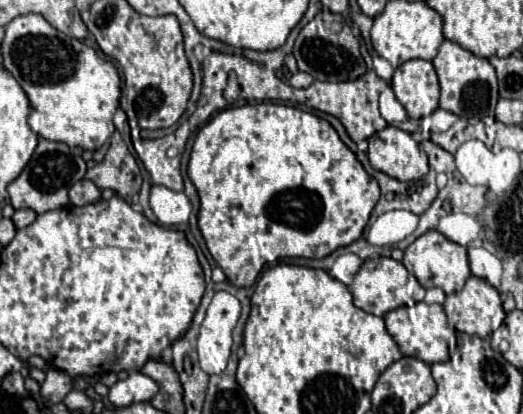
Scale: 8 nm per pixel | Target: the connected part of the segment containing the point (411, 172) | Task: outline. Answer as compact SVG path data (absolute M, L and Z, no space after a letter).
M387 126L369 138L367 156L375 170L401 182L419 180L429 172L427 154L419 148L411 134L393 126Z

